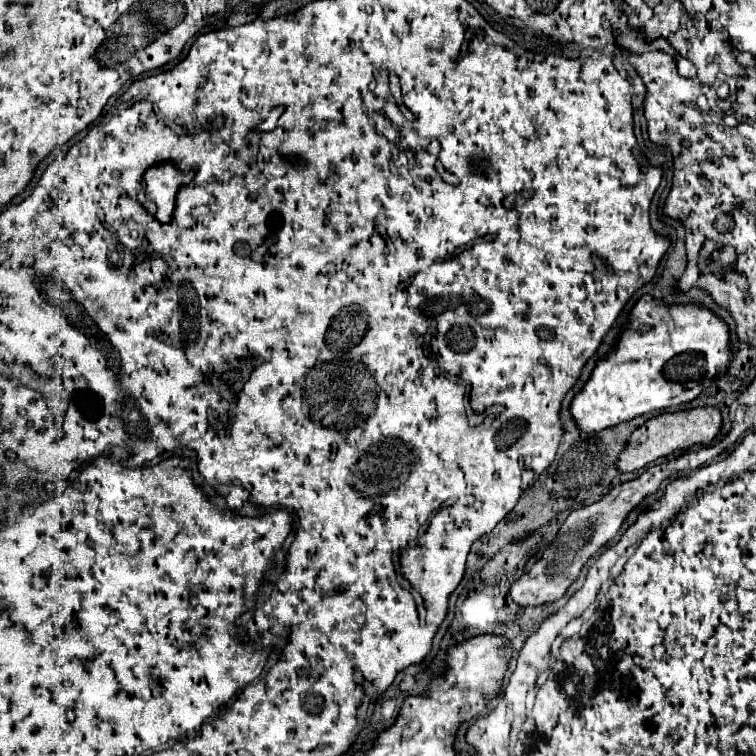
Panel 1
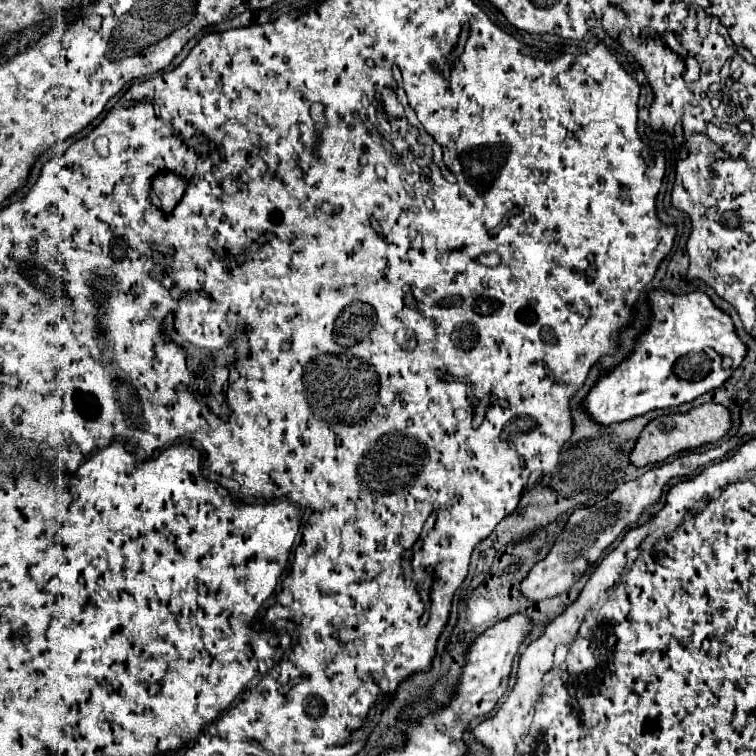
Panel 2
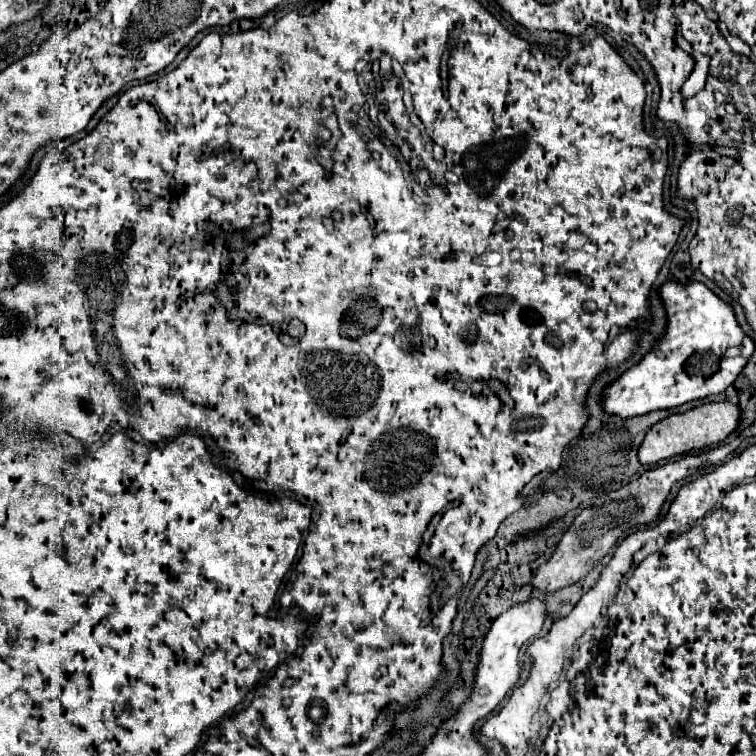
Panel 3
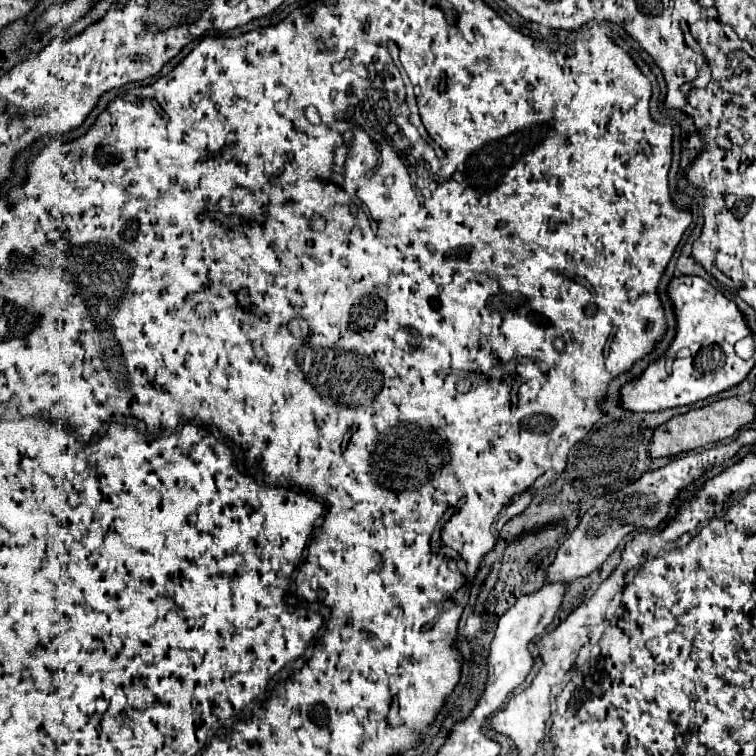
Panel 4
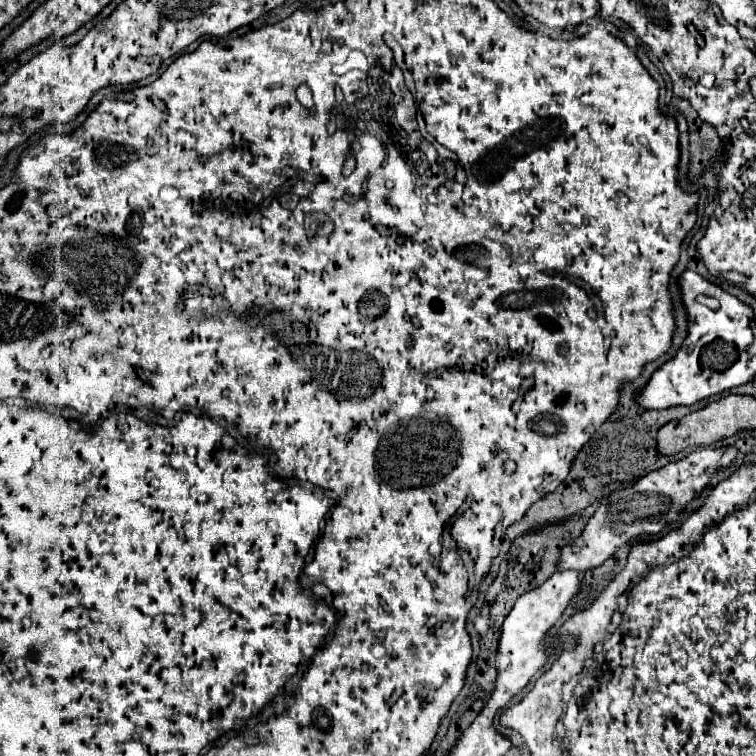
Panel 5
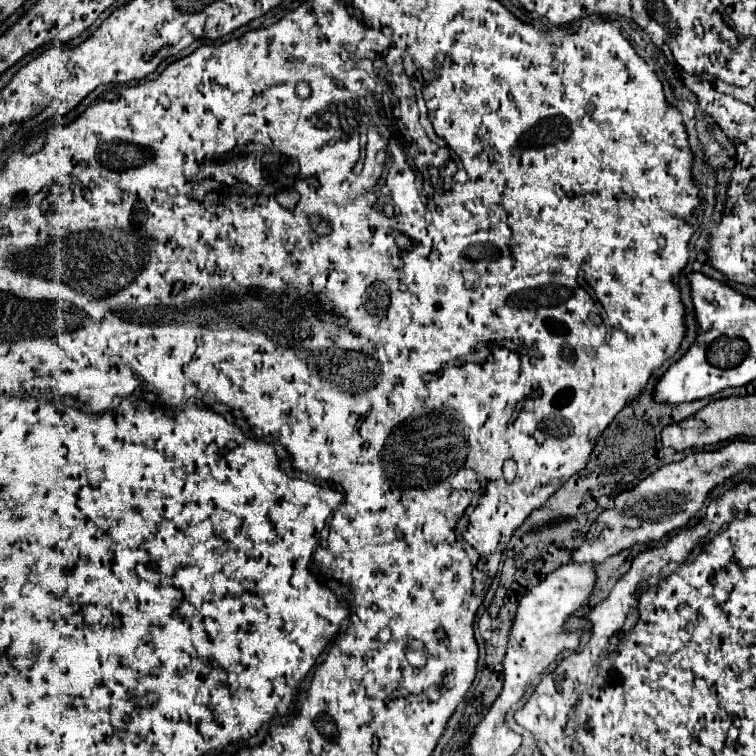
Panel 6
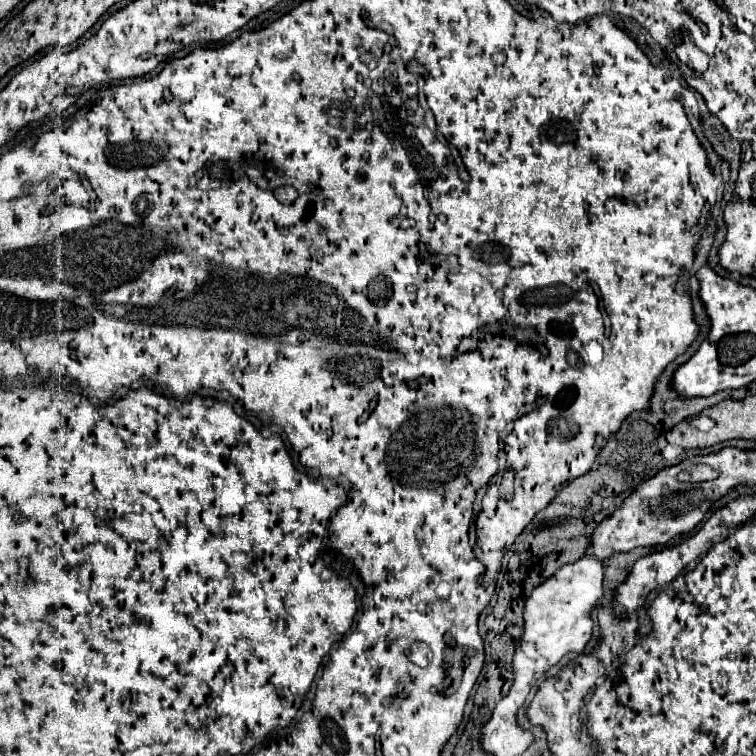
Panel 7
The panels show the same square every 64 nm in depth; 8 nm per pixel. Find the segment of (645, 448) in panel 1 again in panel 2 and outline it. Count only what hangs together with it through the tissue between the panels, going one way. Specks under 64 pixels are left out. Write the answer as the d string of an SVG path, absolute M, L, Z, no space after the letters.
M700 404L684 414L660 416L644 428L644 432L640 434L640 438L636 442L636 448L630 454L630 460L636 466L656 464L670 456L678 456L686 450L714 444L714 442L722 440L730 432L730 428L732 428L732 414L730 414L730 408L722 406L722 404Z

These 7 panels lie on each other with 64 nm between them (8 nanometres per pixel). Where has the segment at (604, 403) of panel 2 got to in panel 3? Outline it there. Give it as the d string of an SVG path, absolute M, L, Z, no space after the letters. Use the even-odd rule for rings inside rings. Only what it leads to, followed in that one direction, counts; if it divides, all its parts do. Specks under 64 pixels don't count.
M670 280L660 288L660 296L664 300L666 314L668 314L668 332L656 344L654 352L646 354L646 358L640 360L638 366L624 372L616 382L612 382L604 390L604 410L610 414L630 418L630 416L648 414L652 410L676 408L676 406L682 406L682 404L692 402L692 400L702 400L706 396L720 394L730 384L736 382L736 378L740 376L744 366L750 362L750 356L748 356L750 346L748 344L752 338L748 338L744 334L744 330L740 328L736 314L734 314L734 308L728 302L724 302L722 298L718 298L706 284L702 284L702 282L682 284L682 282ZM736 344L742 344L746 350L742 352L742 356L732 358L732 356L728 356L728 348L736 346Z

